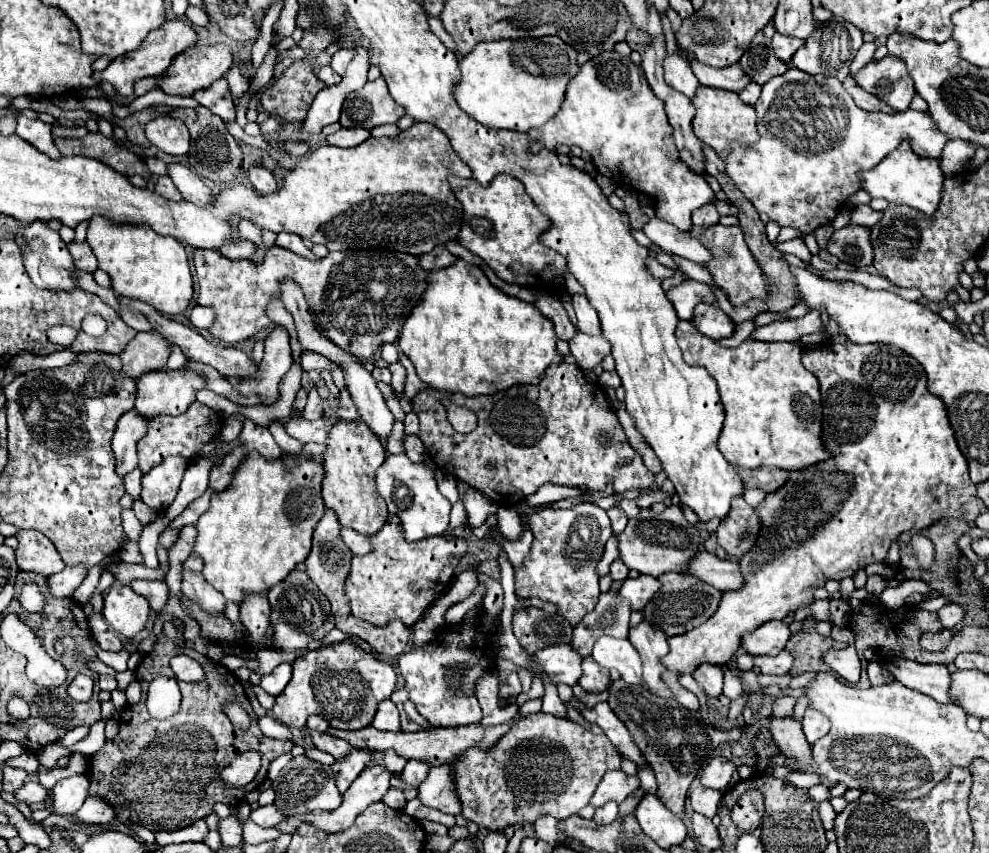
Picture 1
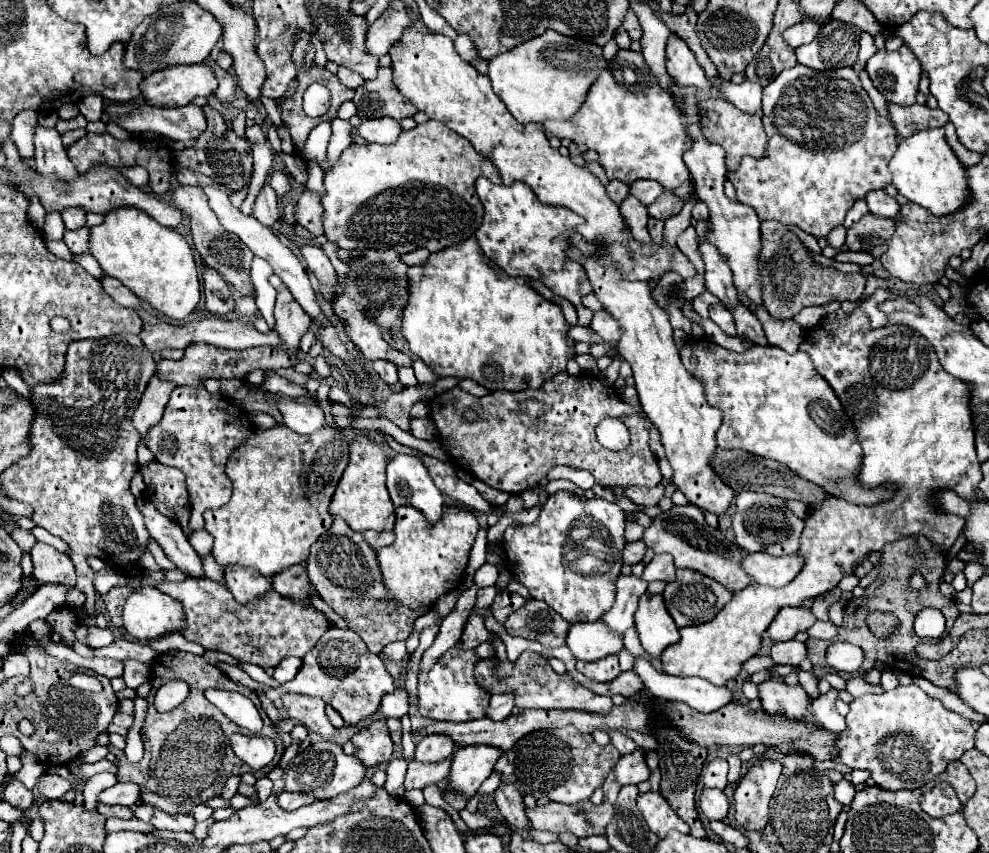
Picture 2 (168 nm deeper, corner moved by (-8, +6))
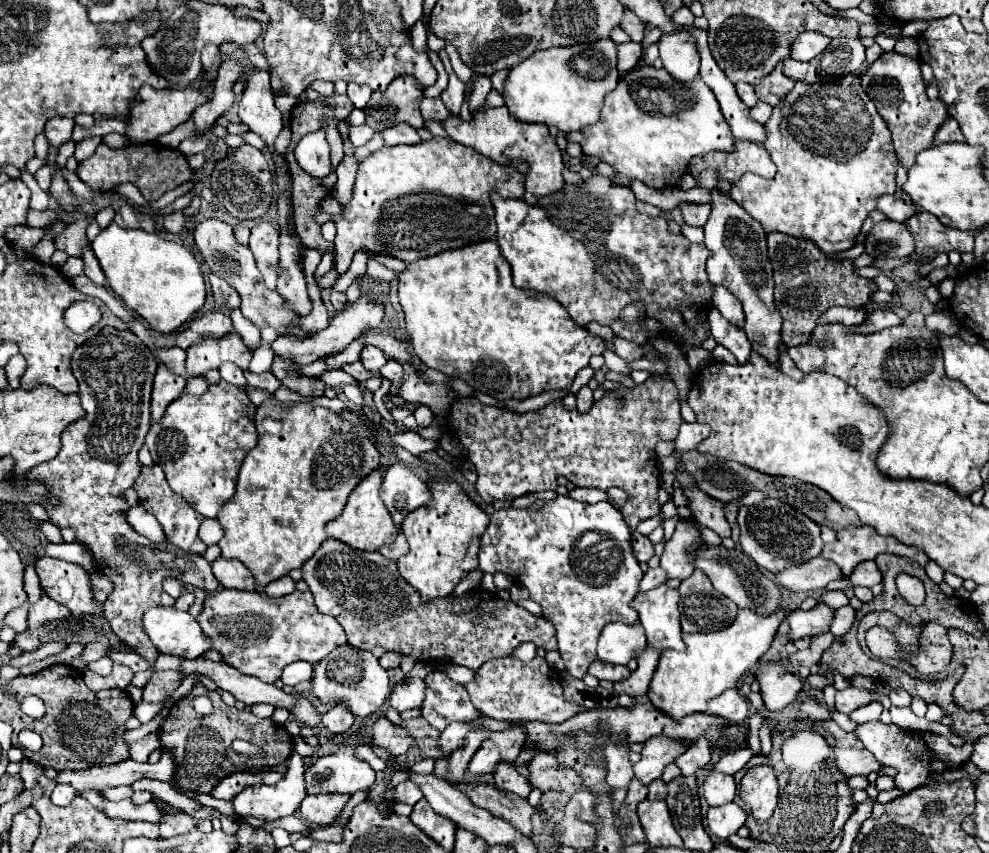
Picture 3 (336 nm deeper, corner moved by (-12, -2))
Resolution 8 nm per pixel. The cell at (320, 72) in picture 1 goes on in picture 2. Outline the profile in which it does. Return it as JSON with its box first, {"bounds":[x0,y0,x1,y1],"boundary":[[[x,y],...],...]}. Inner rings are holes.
{"bounds":[338,68,364,90],"boundary":[[[340,68],[340,70],[338,70],[338,78],[340,78],[340,82],[342,82],[344,86],[348,86],[348,88],[352,88],[352,90],[356,90],[358,86],[364,84],[364,78],[362,78],[360,74],[348,70],[348,68]]]}

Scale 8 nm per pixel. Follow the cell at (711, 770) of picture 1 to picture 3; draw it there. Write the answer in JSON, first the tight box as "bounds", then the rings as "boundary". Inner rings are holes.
{"bounds":[704,772,736,806],"boundary":[[[710,772],[710,776],[704,782],[704,798],[710,806],[722,806],[734,800],[736,784],[730,774],[722,772]]]}

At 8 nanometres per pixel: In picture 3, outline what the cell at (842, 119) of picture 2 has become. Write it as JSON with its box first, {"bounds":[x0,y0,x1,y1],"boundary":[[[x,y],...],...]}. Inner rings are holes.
{"bounds":[730,74,898,254],"boundary":[[[848,74],[830,82],[830,88],[798,80],[784,96],[782,104],[774,106],[774,112],[764,126],[768,132],[764,148],[770,152],[778,172],[774,178],[762,178],[748,172],[732,186],[730,196],[758,220],[766,232],[784,232],[794,238],[812,240],[826,254],[852,248],[862,222],[876,208],[876,200],[882,194],[894,194],[898,164],[890,130],[874,102],[868,98],[860,78]]]}

